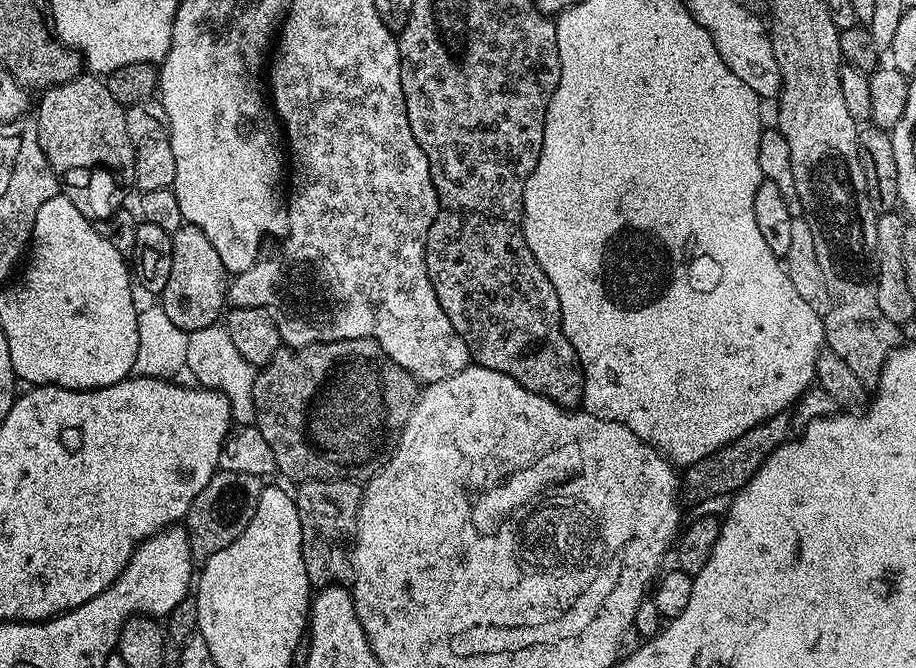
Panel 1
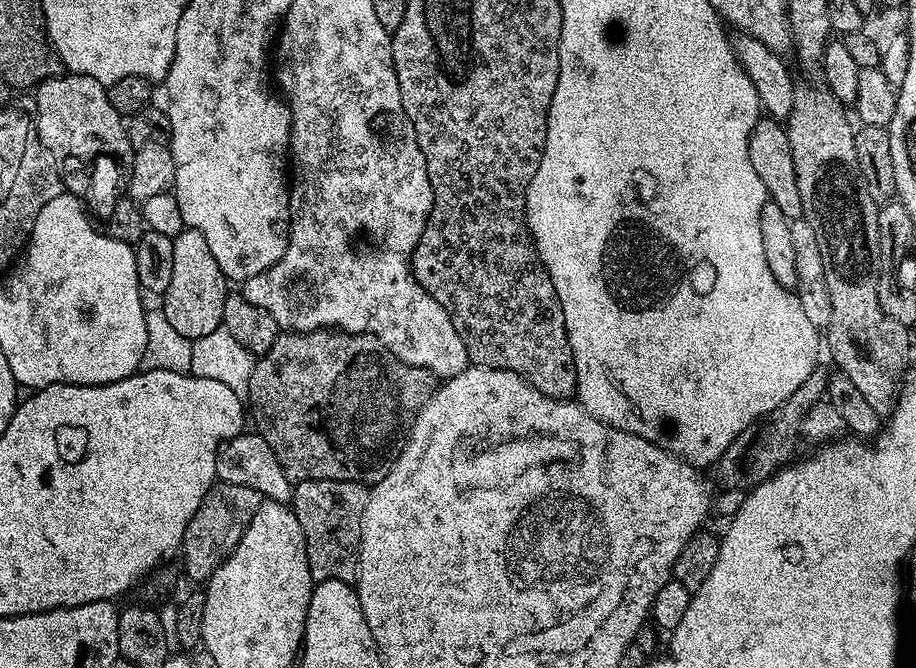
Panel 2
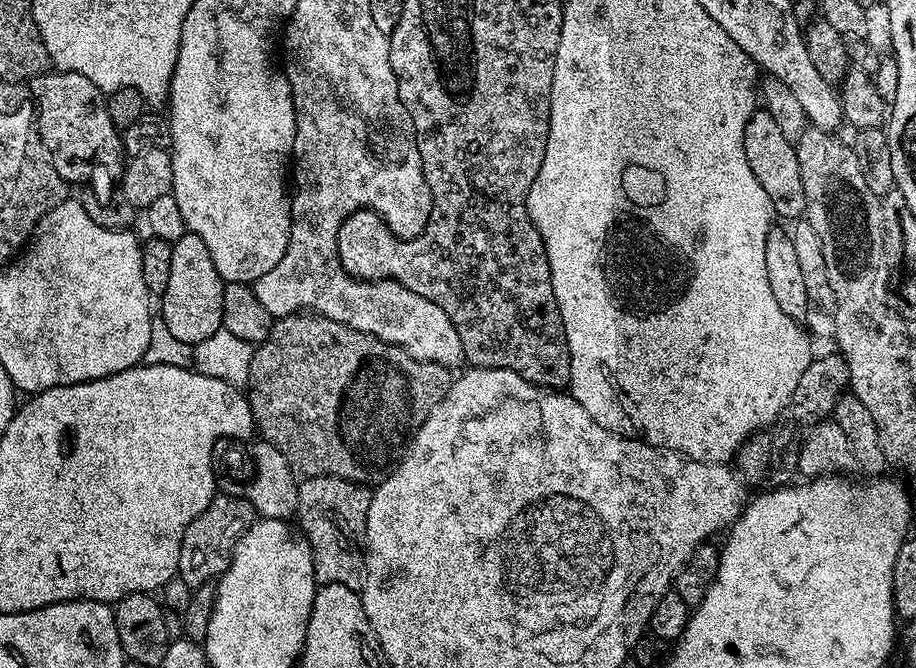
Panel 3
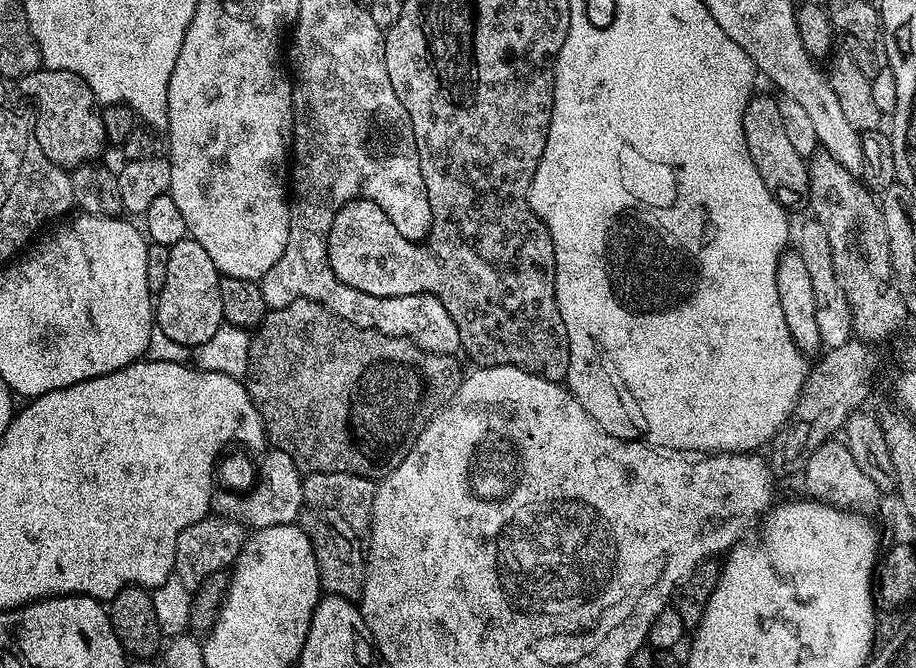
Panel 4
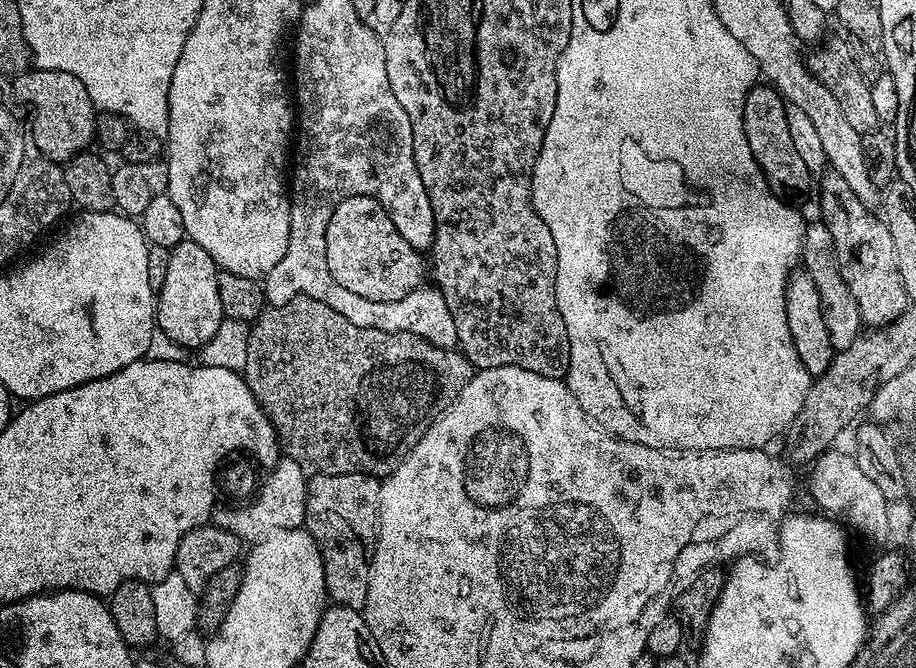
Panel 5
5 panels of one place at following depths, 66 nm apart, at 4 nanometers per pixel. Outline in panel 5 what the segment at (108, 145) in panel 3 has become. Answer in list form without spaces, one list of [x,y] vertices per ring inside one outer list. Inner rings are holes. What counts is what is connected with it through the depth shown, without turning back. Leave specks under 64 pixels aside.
[[[36,68],[21,72],[11,84],[11,95],[21,105],[29,104],[36,111],[36,117],[30,120],[30,131],[38,150],[42,150],[46,158],[57,162],[70,161],[85,151],[89,147],[88,143],[95,141],[98,109],[90,102],[86,86],[82,86],[82,82],[74,78],[74,74]]]

